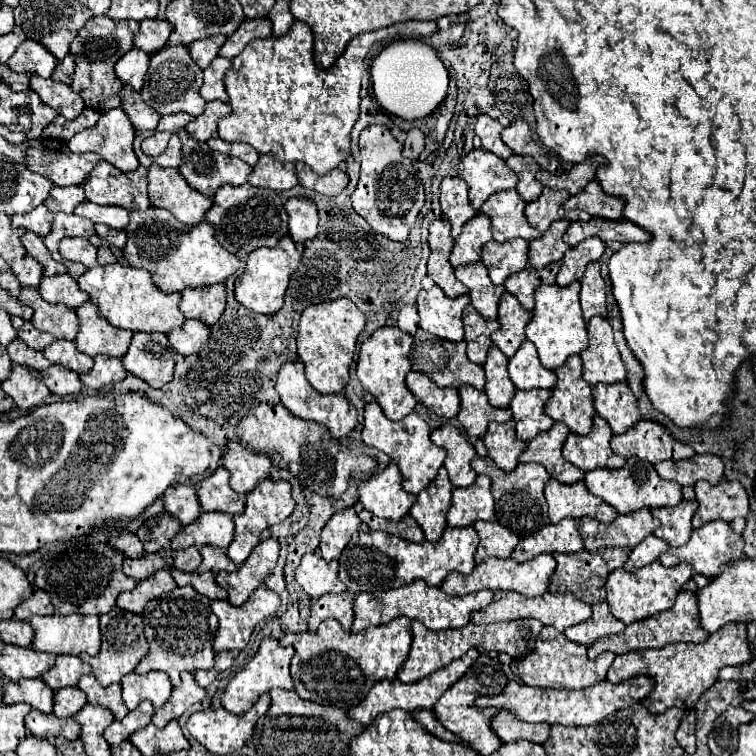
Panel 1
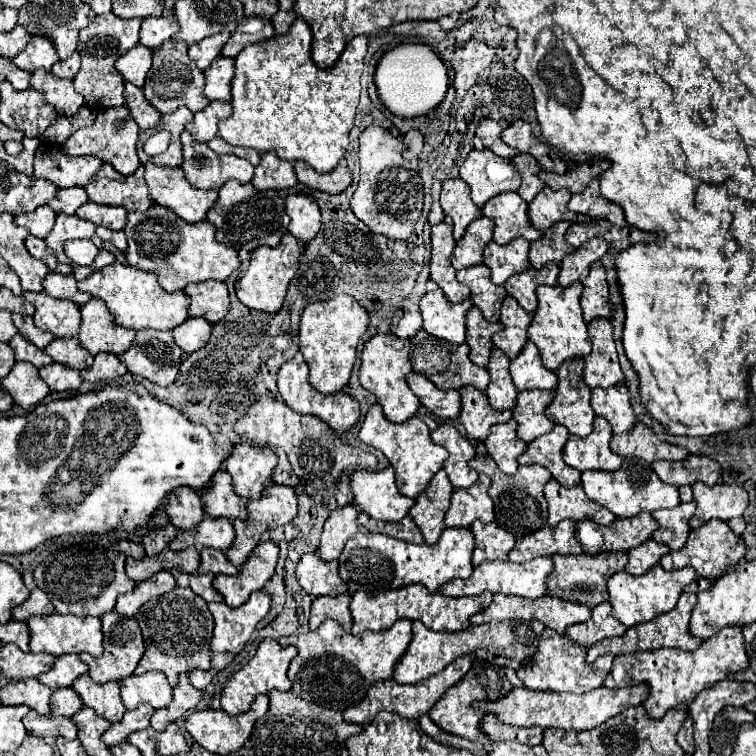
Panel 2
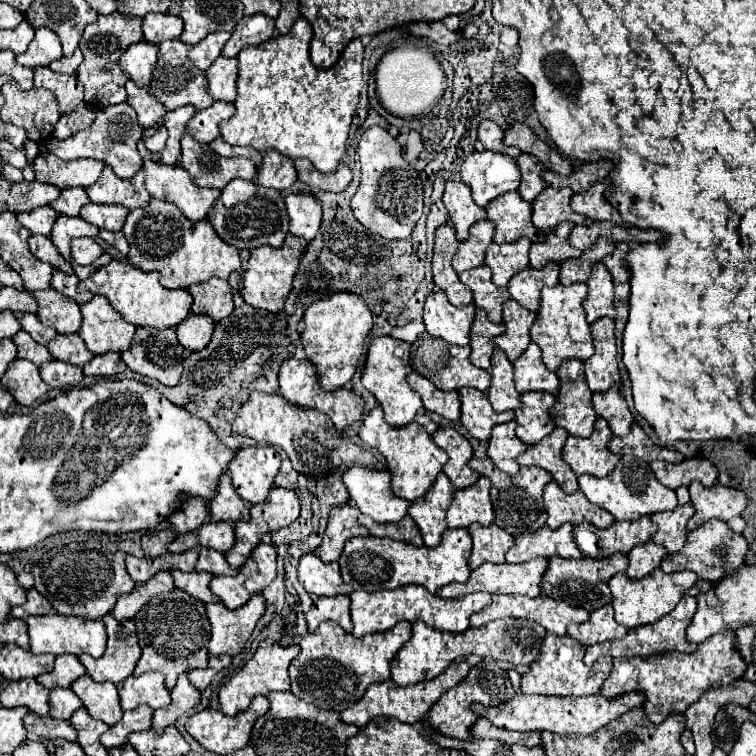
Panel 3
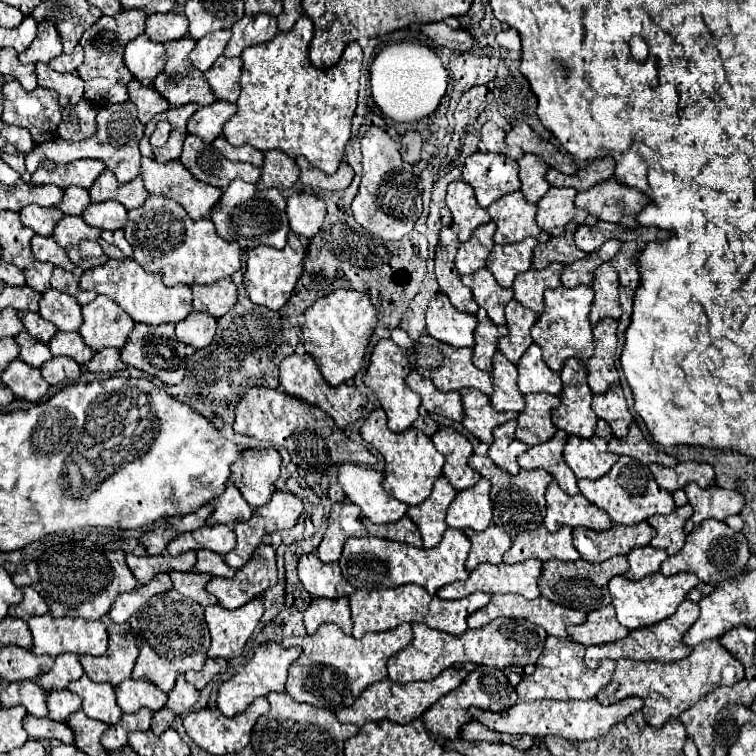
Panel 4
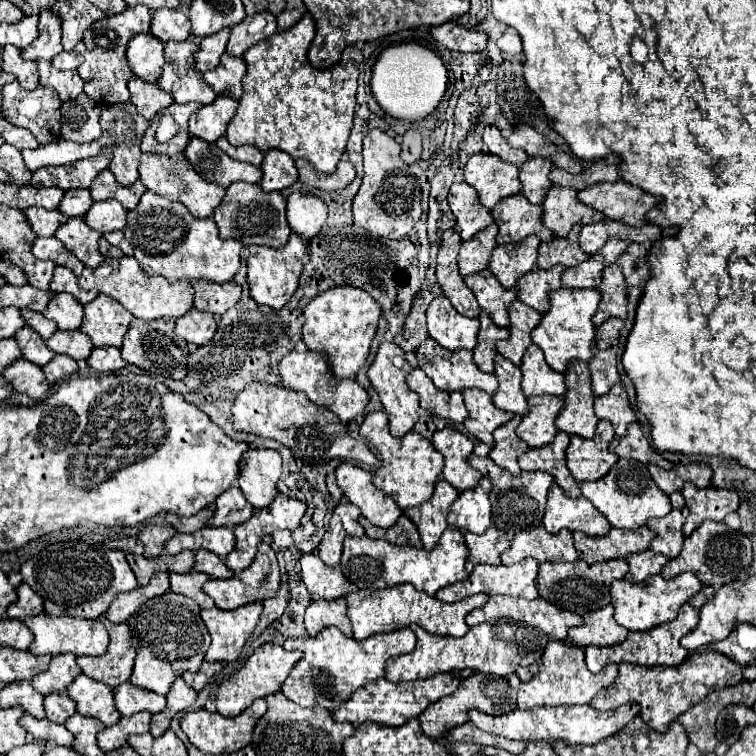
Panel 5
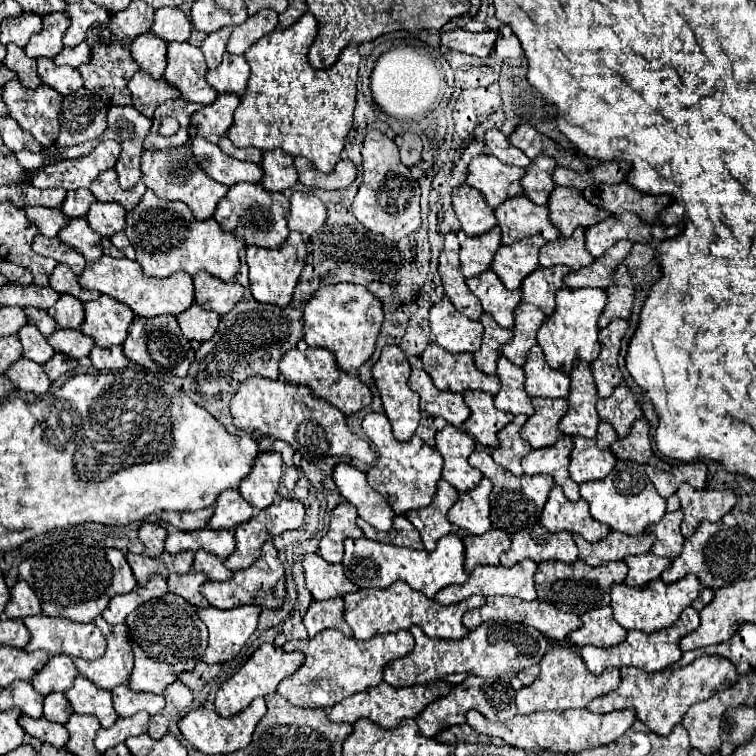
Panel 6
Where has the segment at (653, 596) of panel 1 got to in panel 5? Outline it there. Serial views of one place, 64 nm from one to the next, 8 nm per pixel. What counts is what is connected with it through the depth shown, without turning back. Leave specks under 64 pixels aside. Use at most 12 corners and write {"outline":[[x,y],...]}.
{"outline":[[688,572],[646,584],[614,580],[614,618],[650,630],[678,616],[700,592]]}

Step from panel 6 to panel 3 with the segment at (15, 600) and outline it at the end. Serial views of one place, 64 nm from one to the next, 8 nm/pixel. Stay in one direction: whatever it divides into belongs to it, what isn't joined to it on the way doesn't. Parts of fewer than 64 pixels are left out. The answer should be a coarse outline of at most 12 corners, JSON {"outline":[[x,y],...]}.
{"outline":[[30,588],[28,600],[14,606],[14,618],[52,612],[50,602],[36,588]]}

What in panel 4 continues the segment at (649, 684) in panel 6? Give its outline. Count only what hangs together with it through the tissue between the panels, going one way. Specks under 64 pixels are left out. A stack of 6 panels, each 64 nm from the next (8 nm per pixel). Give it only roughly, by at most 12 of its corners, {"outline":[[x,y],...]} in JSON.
{"outline":[[720,640],[676,664],[618,660],[596,700],[644,700],[662,728],[718,686],[744,678]]}

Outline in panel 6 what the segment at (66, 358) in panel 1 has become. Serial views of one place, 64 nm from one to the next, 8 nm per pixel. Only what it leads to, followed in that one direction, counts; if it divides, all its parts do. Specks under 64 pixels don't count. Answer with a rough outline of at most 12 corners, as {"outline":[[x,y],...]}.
{"outline":[[58,328],[48,344],[70,358],[84,358],[94,340],[80,330]]}

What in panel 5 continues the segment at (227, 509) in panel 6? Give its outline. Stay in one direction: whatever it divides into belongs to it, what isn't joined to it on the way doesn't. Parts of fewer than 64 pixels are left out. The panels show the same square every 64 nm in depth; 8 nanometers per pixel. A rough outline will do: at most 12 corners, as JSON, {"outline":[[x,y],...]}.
{"outline":[[238,486],[218,496],[210,526],[234,528],[254,514]]}

